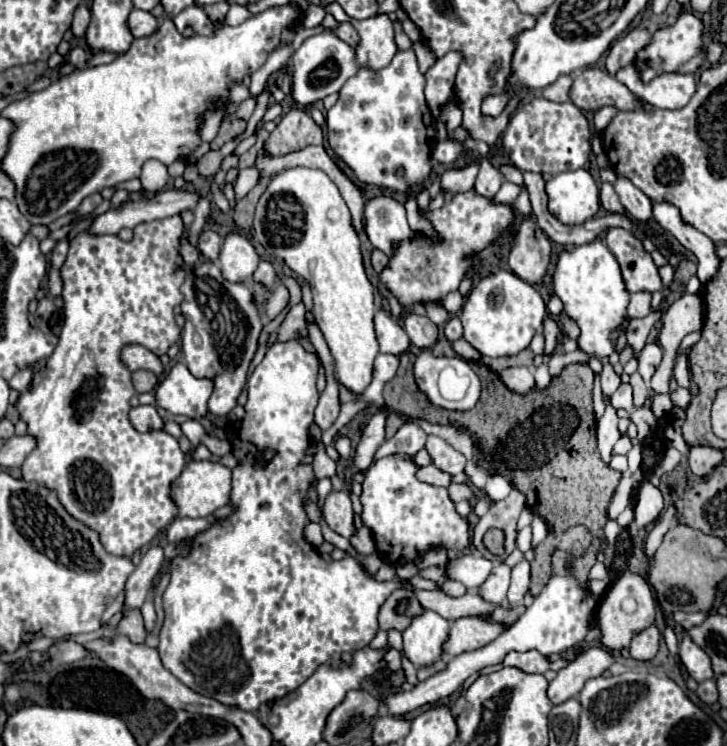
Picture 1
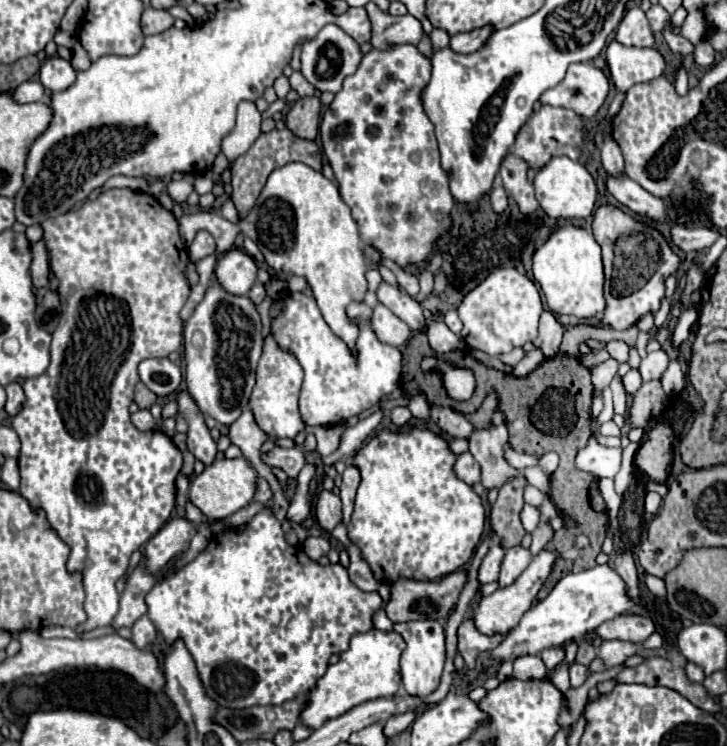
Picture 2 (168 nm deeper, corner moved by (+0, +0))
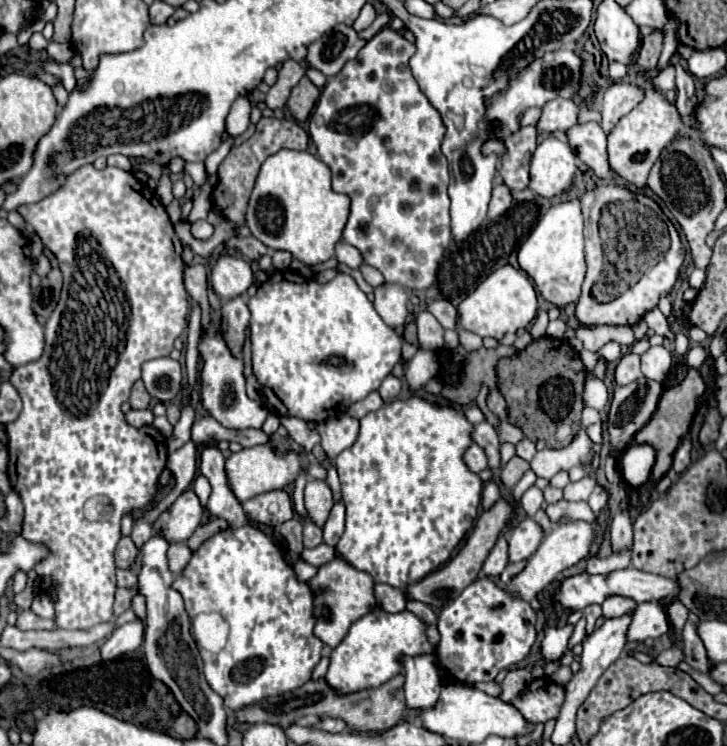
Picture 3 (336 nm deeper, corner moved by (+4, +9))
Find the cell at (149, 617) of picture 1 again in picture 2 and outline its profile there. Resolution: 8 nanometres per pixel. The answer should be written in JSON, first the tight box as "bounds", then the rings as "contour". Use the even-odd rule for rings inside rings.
{"bounds":[132,615,156,649],"contour":[[[142,615],[134,625],[132,625],[132,643],[138,647],[138,649],[146,649],[152,641],[156,639],[156,627],[154,623]]]}

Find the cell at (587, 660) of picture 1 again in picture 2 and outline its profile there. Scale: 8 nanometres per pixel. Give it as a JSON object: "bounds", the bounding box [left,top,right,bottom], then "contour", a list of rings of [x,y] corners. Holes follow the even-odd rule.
{"bounds":[590,641,638,671],"contour":[[[604,641],[596,659],[592,661],[590,669],[594,669],[594,671],[610,669],[614,665],[624,663],[628,657],[636,655],[636,651],[638,651],[638,645],[630,643],[630,641]]]}

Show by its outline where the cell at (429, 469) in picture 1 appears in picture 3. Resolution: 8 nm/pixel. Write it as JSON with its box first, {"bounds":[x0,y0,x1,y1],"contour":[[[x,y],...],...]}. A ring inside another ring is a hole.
{"bounds":[464,444,488,474],"contour":[[[470,444],[470,446],[468,446],[468,450],[464,452],[464,462],[466,462],[466,466],[468,466],[472,472],[476,472],[476,474],[480,474],[480,472],[486,468],[486,464],[488,464],[486,454],[484,454],[484,450],[482,450],[478,444]]]}

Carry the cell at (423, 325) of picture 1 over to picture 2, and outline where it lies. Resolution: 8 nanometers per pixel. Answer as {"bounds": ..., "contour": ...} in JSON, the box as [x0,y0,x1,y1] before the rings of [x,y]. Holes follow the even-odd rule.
{"bounds":[376,281,426,331],"contour":[[[382,281],[378,291],[376,291],[376,297],[394,315],[398,315],[412,331],[420,331],[426,325],[426,321],[422,317],[422,305],[416,303],[406,291],[402,291],[398,287],[392,287],[392,285]]]}

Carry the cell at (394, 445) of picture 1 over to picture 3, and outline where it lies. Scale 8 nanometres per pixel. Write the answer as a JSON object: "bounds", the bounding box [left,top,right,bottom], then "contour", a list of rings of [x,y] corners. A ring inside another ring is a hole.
{"bounds":[380,374,402,402],"contour":[[[392,374],[390,376],[386,376],[384,378],[384,382],[382,382],[382,386],[380,386],[380,396],[382,396],[382,400],[384,402],[390,402],[390,400],[396,400],[398,398],[398,394],[400,394],[400,390],[402,390],[402,386],[400,386],[400,380],[398,378],[394,378]]]}

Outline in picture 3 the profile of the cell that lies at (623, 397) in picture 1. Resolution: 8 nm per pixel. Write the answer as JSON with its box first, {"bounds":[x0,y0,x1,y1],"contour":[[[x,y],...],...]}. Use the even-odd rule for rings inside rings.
{"bounds":[616,354,642,384],"contour":[[[624,354],[620,360],[618,360],[618,366],[616,366],[616,382],[618,384],[630,384],[634,380],[638,380],[642,376],[642,370],[640,370],[640,356],[638,354]]]}

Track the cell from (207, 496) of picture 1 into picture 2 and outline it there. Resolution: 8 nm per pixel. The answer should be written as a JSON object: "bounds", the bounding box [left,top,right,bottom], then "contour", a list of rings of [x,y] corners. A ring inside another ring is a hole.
{"bounds":[190,459,258,521],"contour":[[[216,459],[214,465],[206,467],[204,473],[192,477],[190,481],[190,501],[200,507],[200,511],[206,515],[206,519],[218,521],[224,517],[230,517],[238,509],[252,503],[254,493],[258,487],[258,473],[250,465],[248,459]]]}

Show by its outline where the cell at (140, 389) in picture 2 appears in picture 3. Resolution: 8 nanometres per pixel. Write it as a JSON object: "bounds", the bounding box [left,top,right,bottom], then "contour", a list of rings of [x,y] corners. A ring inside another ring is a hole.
{"bounds":[130,392,150,408],"contour":[[[132,392],[130,404],[132,404],[132,408],[148,408],[150,406],[150,394],[148,392]]]}

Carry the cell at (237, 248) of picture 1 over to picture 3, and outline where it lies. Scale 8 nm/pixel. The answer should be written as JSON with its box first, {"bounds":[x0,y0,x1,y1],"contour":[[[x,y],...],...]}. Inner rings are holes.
{"bounds":[210,254,252,300],"contour":[[[222,254],[212,268],[210,284],[222,300],[230,300],[250,288],[252,276],[250,262],[234,254]]]}

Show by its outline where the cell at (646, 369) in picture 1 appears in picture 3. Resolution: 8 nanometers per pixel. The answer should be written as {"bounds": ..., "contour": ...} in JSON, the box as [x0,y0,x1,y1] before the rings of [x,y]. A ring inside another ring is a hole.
{"bounds":[642,346,670,382],"contour":[[[650,346],[642,354],[642,374],[650,380],[662,382],[670,372],[670,352],[666,346]]]}

